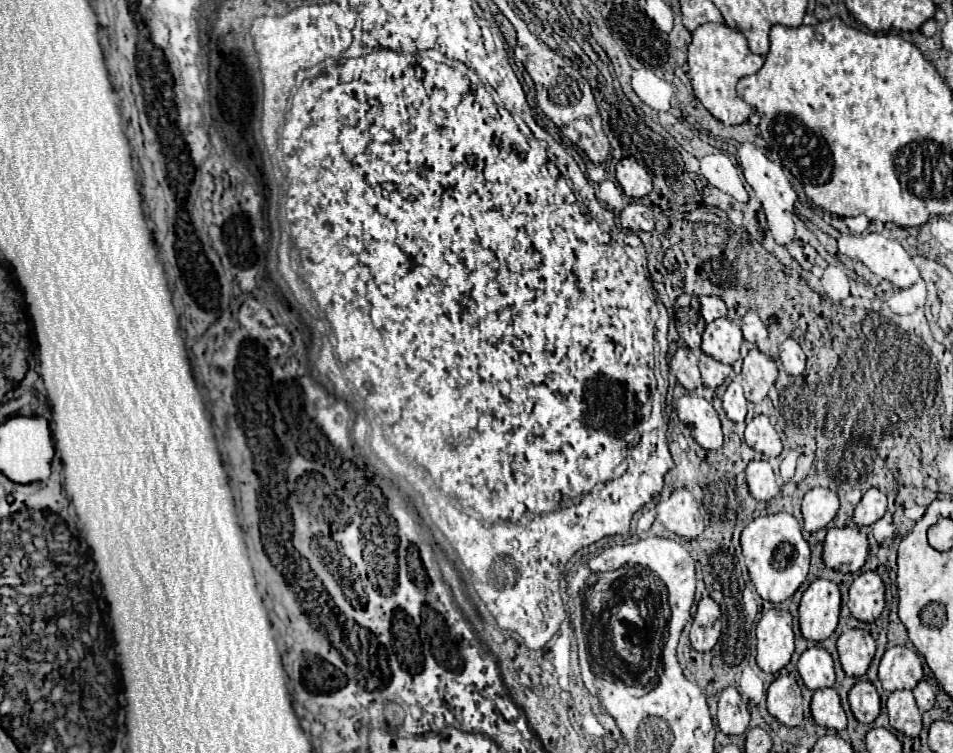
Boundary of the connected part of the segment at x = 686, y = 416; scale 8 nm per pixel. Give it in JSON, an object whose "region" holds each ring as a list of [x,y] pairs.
{"region":[[[685,395],[677,401],[677,415],[683,425],[691,429],[693,439],[709,451],[715,451],[723,445],[721,423],[713,405],[703,397]]]}

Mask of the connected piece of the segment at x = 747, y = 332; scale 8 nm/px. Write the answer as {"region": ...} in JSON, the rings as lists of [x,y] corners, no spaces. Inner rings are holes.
{"region":[[[747,311],[741,317],[741,331],[743,331],[743,337],[751,343],[757,343],[759,339],[767,339],[767,329],[755,311]]]}

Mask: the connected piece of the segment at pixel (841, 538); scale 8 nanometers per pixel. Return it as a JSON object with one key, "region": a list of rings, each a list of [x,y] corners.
{"region":[[[855,527],[829,529],[823,543],[825,567],[841,573],[859,571],[867,559],[869,543],[867,537]]]}

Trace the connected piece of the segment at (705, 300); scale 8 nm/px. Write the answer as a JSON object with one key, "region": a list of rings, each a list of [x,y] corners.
{"region":[[[699,297],[699,303],[701,303],[701,315],[703,315],[705,323],[711,323],[711,321],[727,315],[727,307],[725,307],[723,299],[719,299],[719,297]]]}

